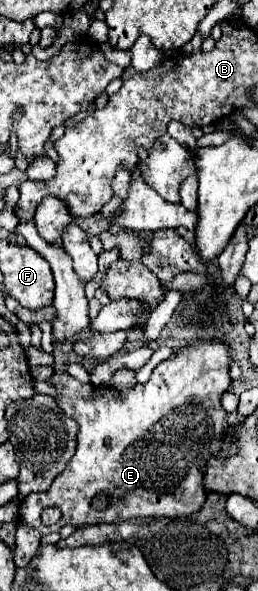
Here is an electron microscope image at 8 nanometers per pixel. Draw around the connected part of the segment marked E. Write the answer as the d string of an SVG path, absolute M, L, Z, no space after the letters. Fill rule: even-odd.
M195 344L191 348L181 348L175 358L159 364L145 384L137 384L131 390L97 388L93 384L83 384L69 376L65 366L55 368L53 376L47 382L53 384L57 390L57 406L61 406L61 410L65 410L65 414L69 414L79 424L77 454L67 464L65 472L61 472L53 480L51 488L45 494L29 494L25 498L19 508L21 520L45 536L49 532L57 532L65 524L83 528L93 522L115 522L135 516L189 516L201 510L207 498L203 474L209 458L229 458L233 446L225 440L231 424L227 422L227 412L221 406L221 396L227 392L227 386L231 382L229 364L231 352L225 344ZM95 494L105 494L109 498L109 508L105 512L97 512L91 508L91 500ZM47 506L59 506L63 516L57 524L45 526L43 532L41 510Z

